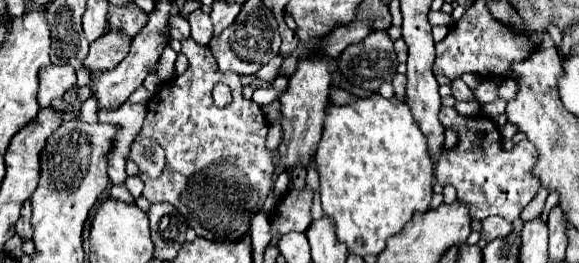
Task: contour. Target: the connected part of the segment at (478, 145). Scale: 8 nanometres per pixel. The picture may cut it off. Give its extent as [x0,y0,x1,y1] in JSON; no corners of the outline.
[435,107,539,223]

